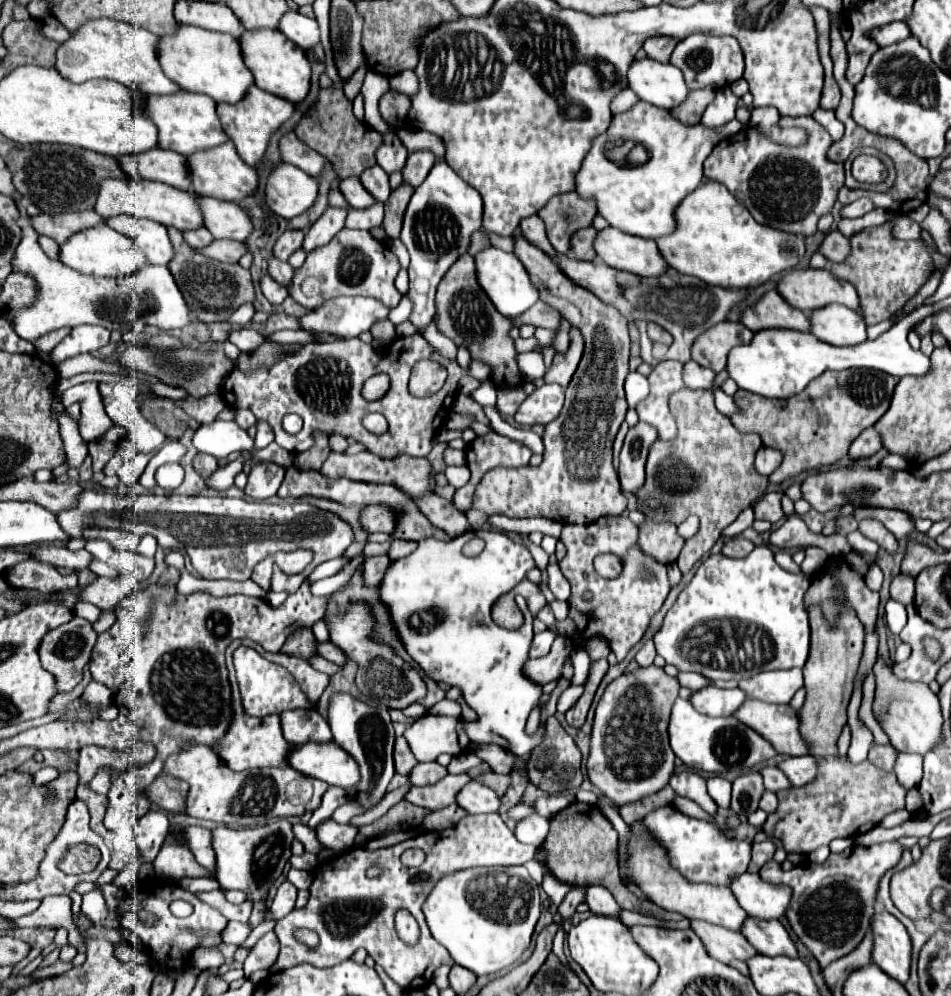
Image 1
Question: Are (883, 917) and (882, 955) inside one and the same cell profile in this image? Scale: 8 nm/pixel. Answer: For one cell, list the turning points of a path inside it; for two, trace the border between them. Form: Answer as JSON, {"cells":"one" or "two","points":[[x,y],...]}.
{"cells":"one","points":[[889,928]]}

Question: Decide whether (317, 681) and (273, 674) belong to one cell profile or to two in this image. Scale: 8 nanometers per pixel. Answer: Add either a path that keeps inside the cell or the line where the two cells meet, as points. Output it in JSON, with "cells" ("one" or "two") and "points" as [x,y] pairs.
{"cells":"two","points":[[252,648],[259,652],[266,660],[279,664],[288,670],[306,695],[306,698],[311,703],[316,704]]}

